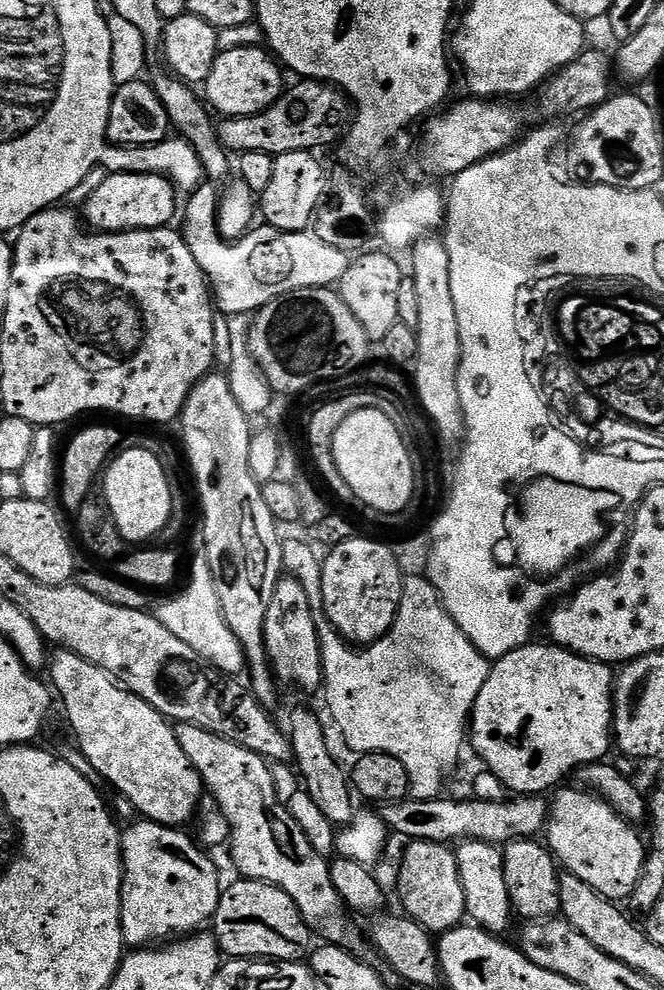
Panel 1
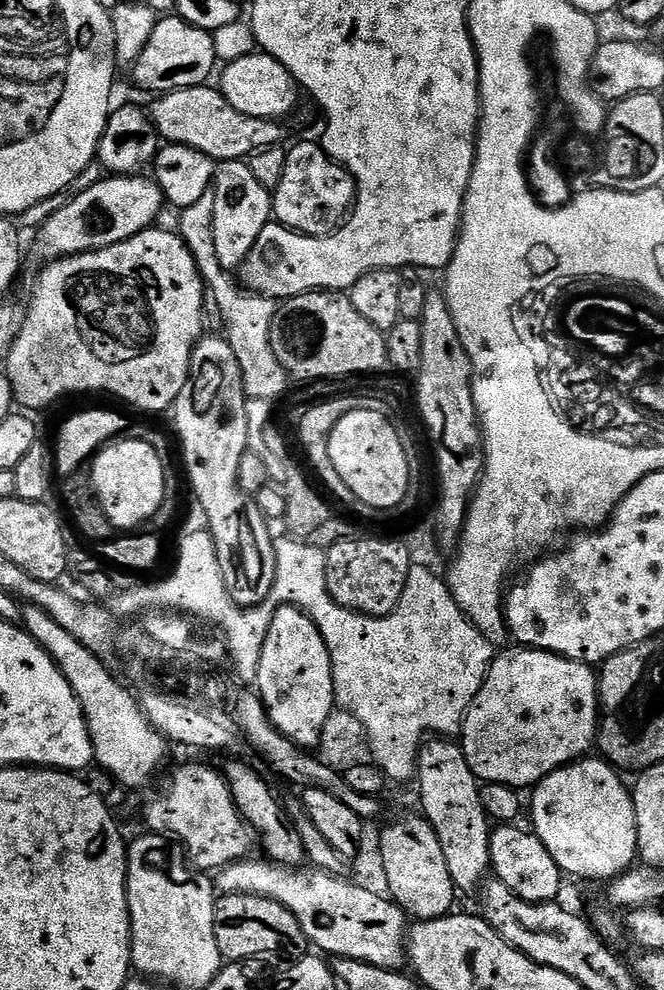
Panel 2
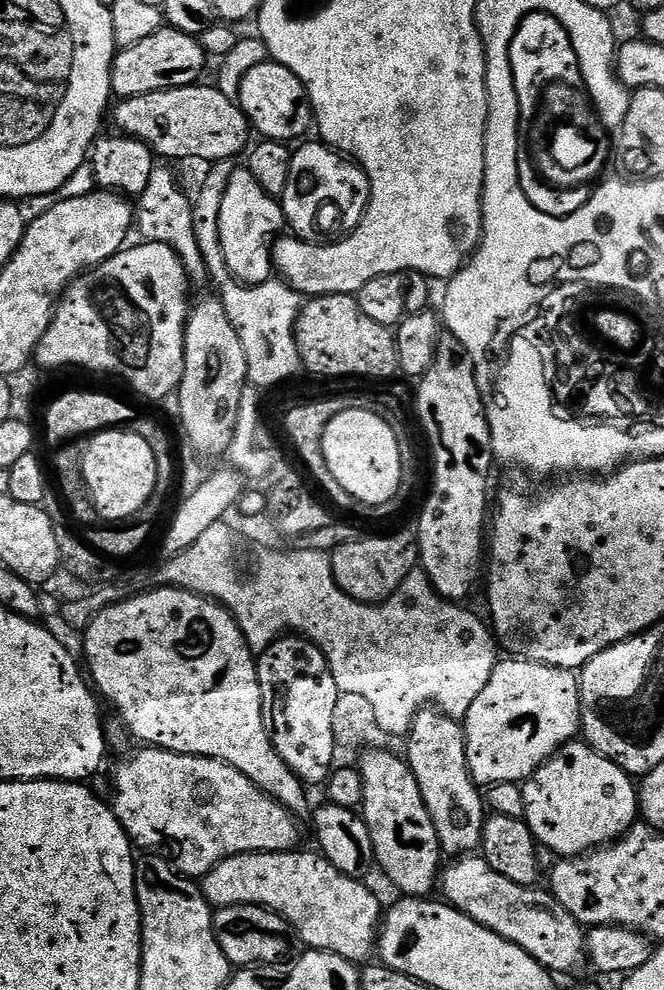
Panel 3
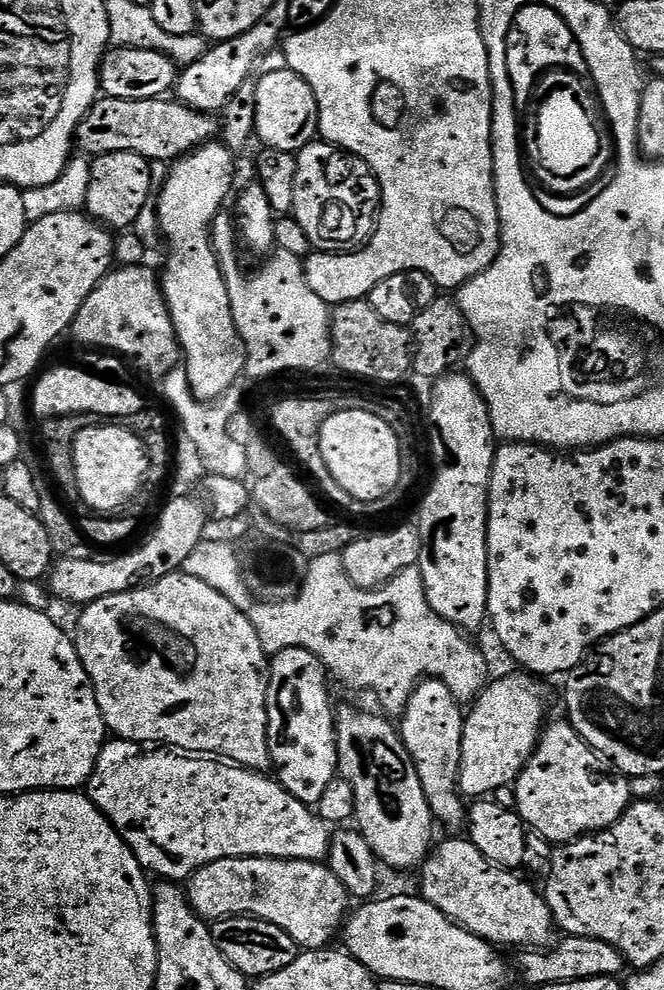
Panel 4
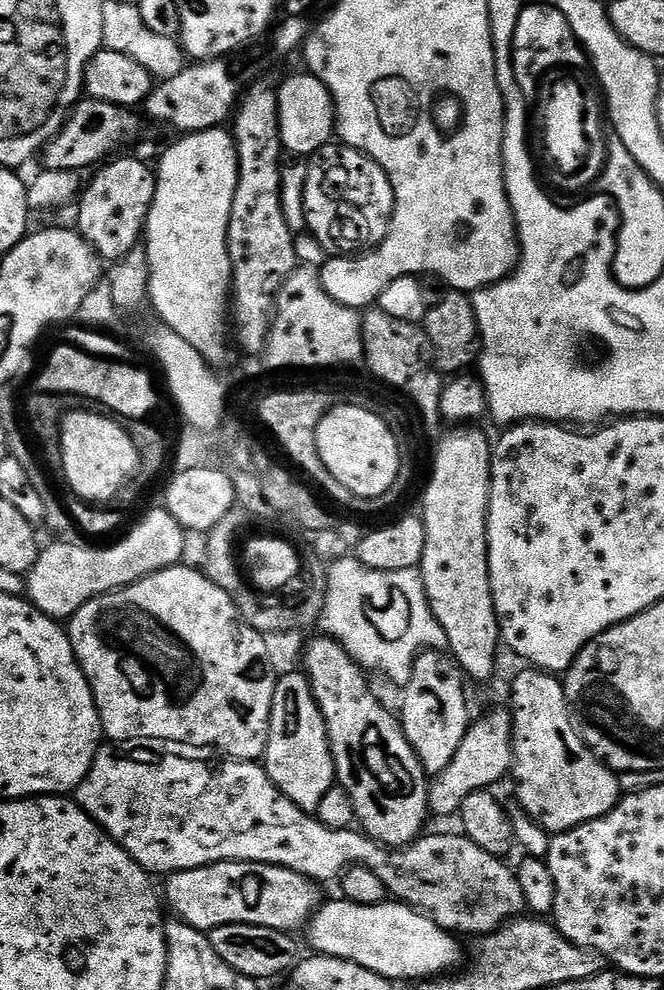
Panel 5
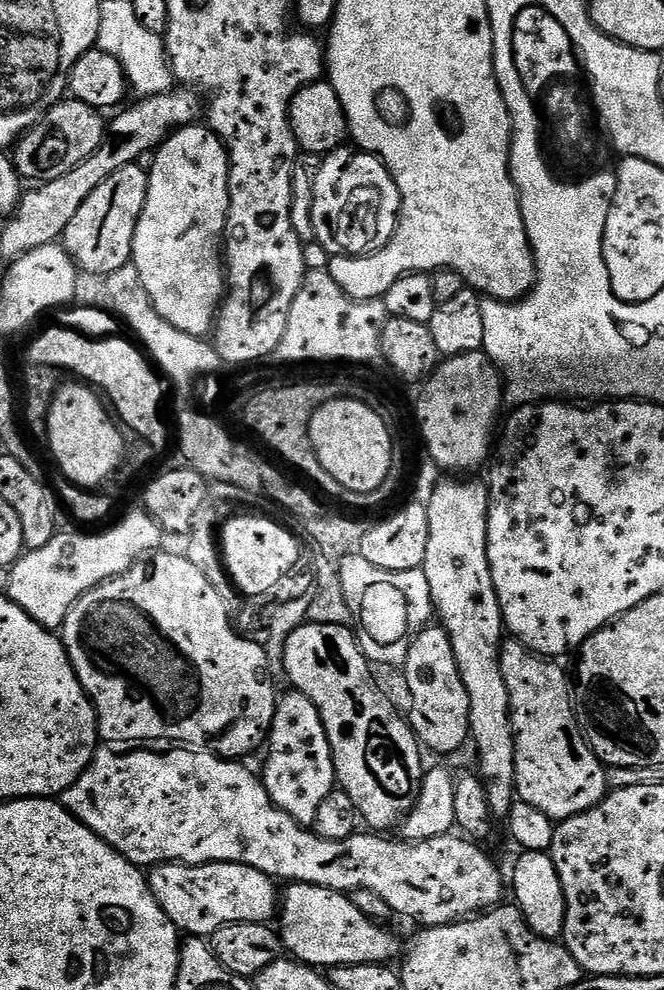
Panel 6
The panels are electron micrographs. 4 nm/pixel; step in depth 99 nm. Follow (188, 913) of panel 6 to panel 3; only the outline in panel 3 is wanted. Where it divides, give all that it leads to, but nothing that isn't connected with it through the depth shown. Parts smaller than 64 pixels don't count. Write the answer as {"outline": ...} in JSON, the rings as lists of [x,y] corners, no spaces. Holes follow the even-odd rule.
{"outline":[[[300,851],[228,856],[203,877],[204,896],[216,910],[239,904],[268,908],[283,916],[309,949],[333,952],[353,962],[371,961],[382,923],[379,898],[367,888],[367,883],[342,874],[319,851]]]}

